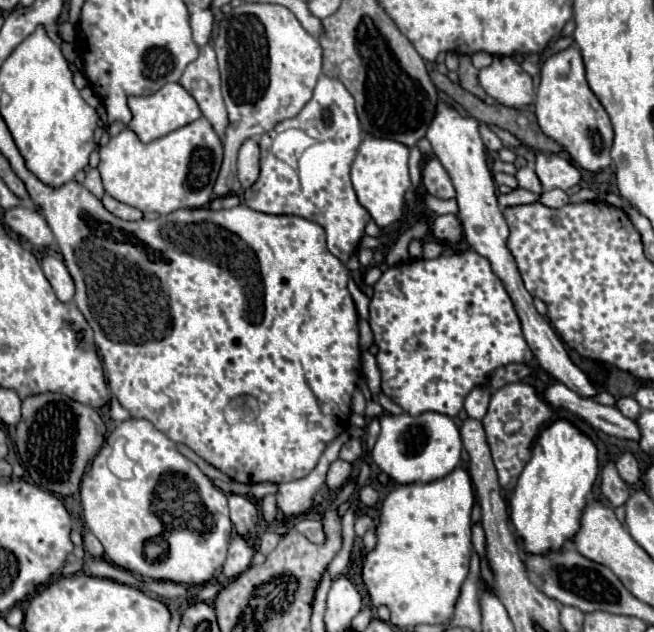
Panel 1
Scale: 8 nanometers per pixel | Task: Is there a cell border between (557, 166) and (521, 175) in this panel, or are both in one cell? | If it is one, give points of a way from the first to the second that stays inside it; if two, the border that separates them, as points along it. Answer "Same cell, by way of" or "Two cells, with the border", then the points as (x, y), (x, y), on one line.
Two cells, with the border (533, 166), (535, 168), (536, 175), (538, 176), (540, 183), (542, 184), (543, 192)

